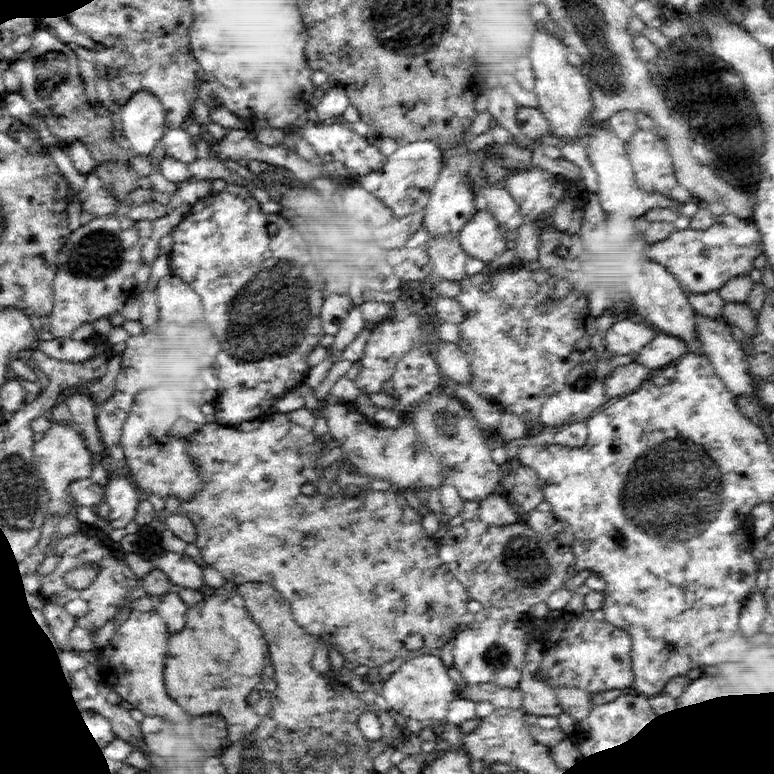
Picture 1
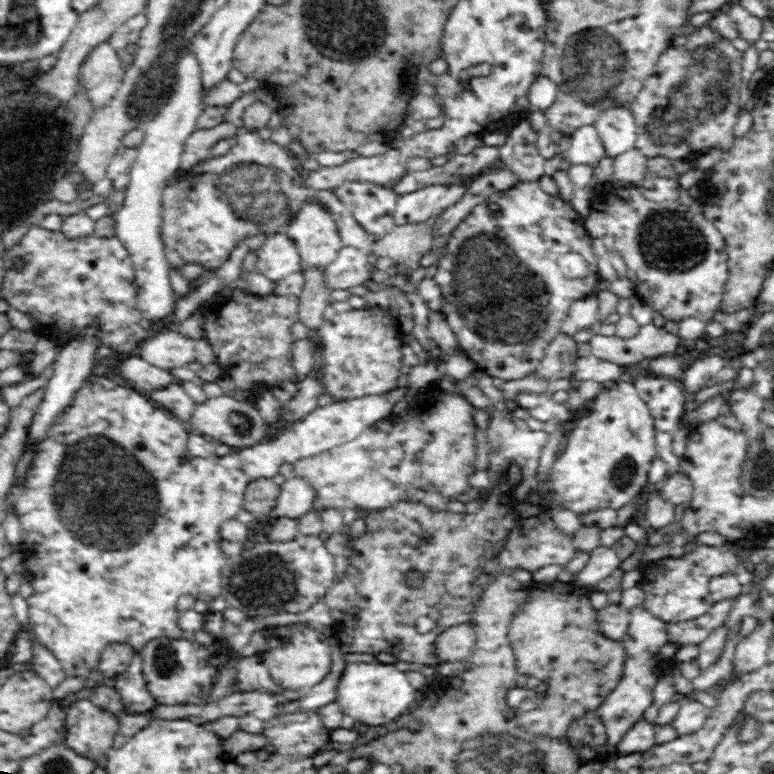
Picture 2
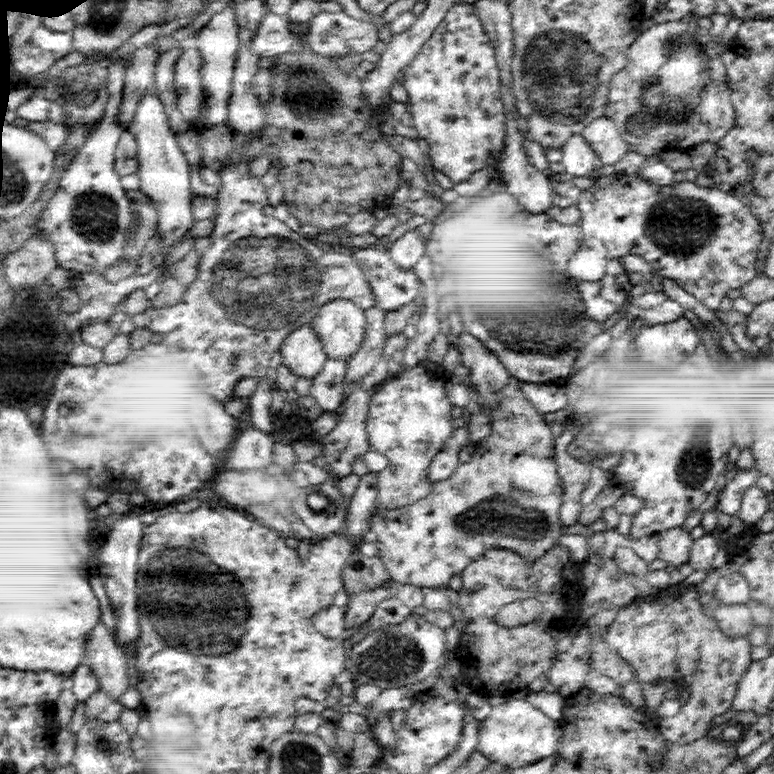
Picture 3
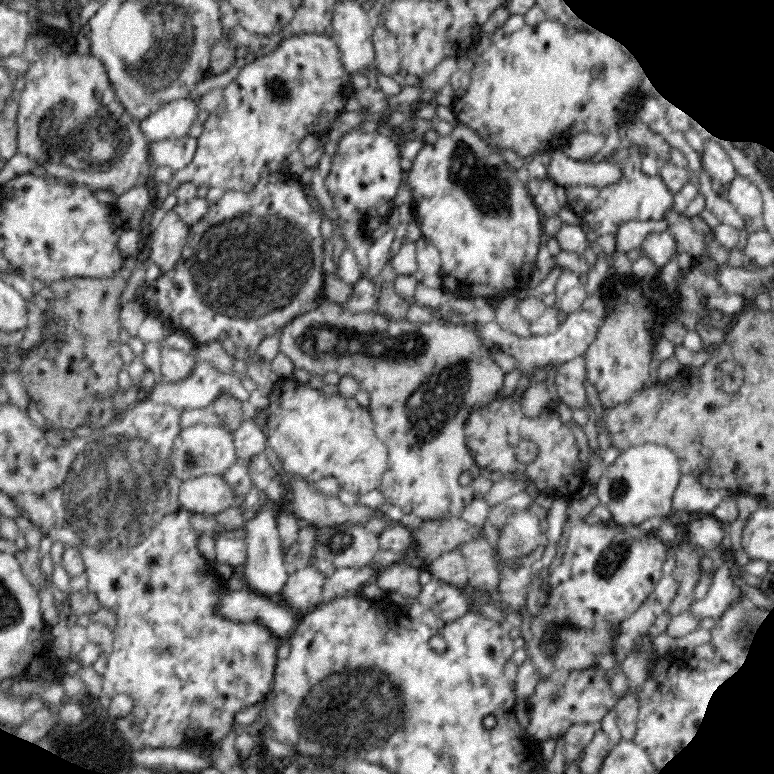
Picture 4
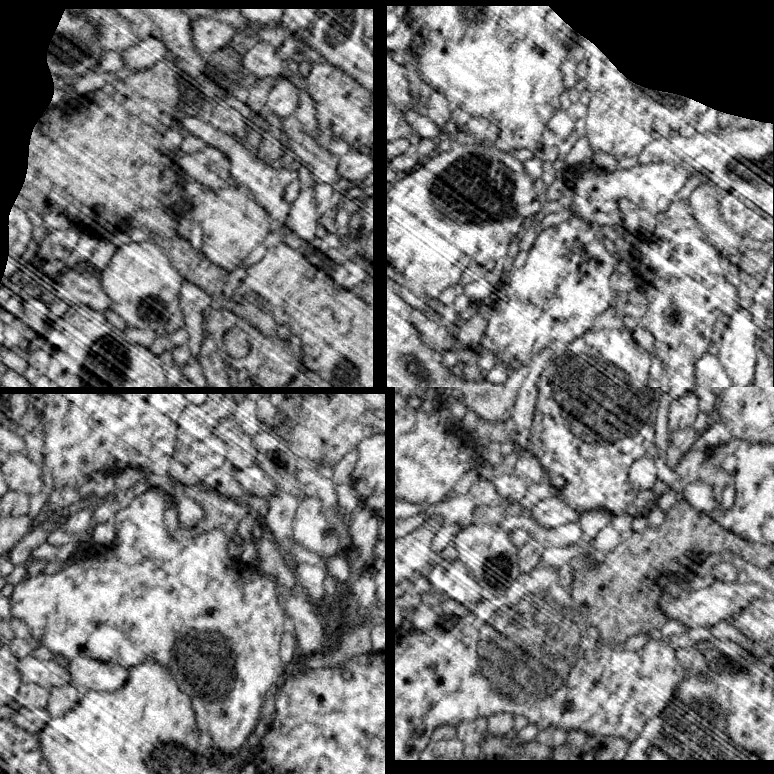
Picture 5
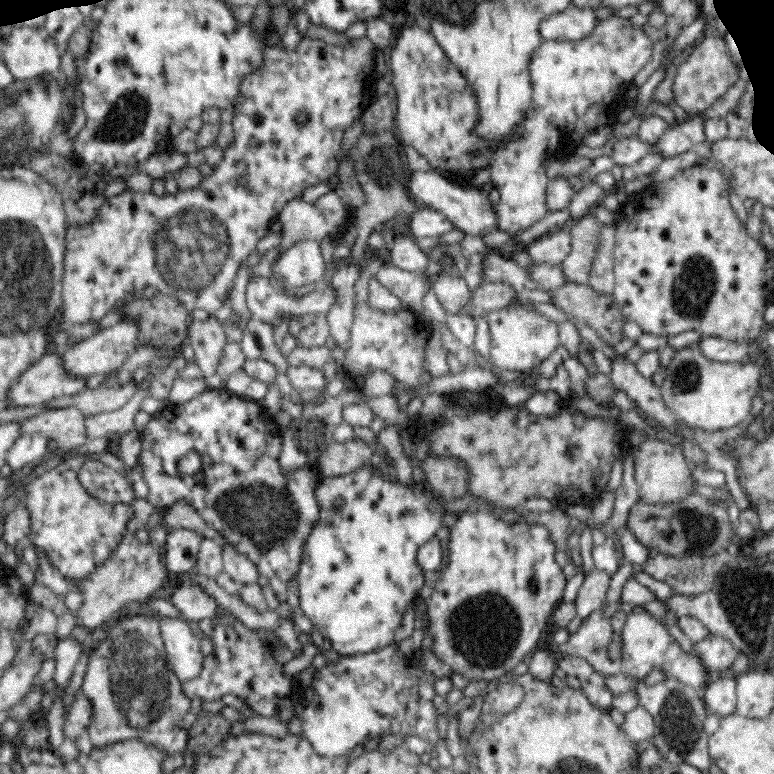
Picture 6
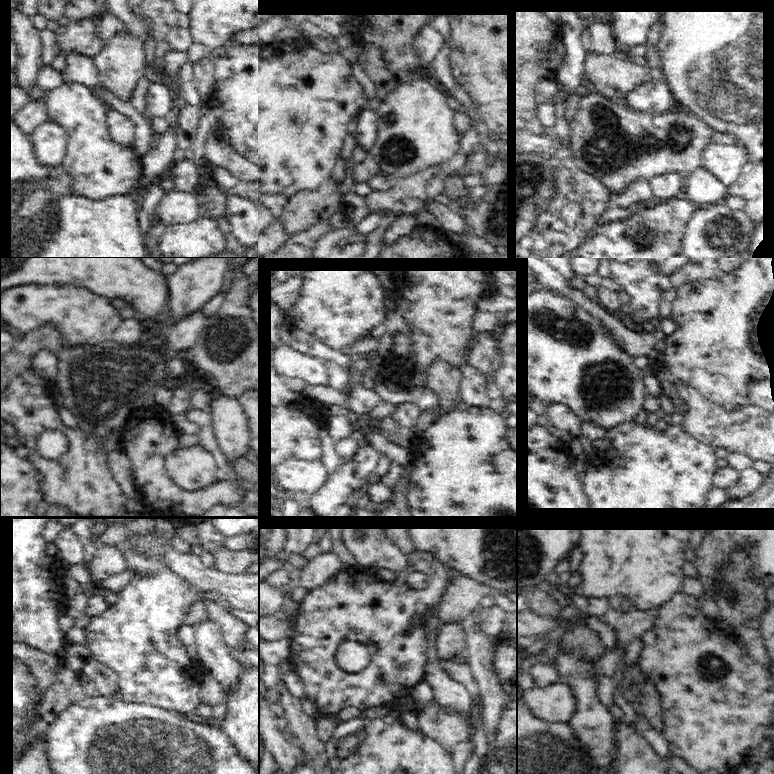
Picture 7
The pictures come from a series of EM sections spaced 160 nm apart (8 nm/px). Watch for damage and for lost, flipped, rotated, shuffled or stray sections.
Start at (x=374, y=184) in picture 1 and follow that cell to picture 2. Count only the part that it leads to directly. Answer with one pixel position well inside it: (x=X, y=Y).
(x=372, y=206)

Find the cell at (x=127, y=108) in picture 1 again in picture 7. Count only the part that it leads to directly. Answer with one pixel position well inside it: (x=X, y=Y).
(x=554, y=703)

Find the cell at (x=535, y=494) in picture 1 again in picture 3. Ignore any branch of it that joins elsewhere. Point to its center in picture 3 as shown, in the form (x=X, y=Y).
(x=360, y=575)

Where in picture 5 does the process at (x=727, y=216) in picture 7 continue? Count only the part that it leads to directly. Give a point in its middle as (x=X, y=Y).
(x=337, y=38)

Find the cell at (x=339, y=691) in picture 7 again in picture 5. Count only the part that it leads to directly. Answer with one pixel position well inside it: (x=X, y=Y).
(x=596, y=402)

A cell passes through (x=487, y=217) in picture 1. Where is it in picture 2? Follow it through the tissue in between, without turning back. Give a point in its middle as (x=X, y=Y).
(x=276, y=259)

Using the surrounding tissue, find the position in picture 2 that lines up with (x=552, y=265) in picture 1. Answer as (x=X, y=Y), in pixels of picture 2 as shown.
(x=214, y=274)

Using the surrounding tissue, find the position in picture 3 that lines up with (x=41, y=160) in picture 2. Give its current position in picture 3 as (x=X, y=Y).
(x=53, y=306)

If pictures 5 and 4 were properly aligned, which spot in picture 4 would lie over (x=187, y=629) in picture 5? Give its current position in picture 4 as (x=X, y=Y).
(x=377, y=700)

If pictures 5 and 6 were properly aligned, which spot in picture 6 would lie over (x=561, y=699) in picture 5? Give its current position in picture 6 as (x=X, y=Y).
(x=136, y=222)

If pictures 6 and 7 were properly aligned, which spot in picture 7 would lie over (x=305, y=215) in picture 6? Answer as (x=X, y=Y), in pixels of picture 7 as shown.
(x=146, y=464)

